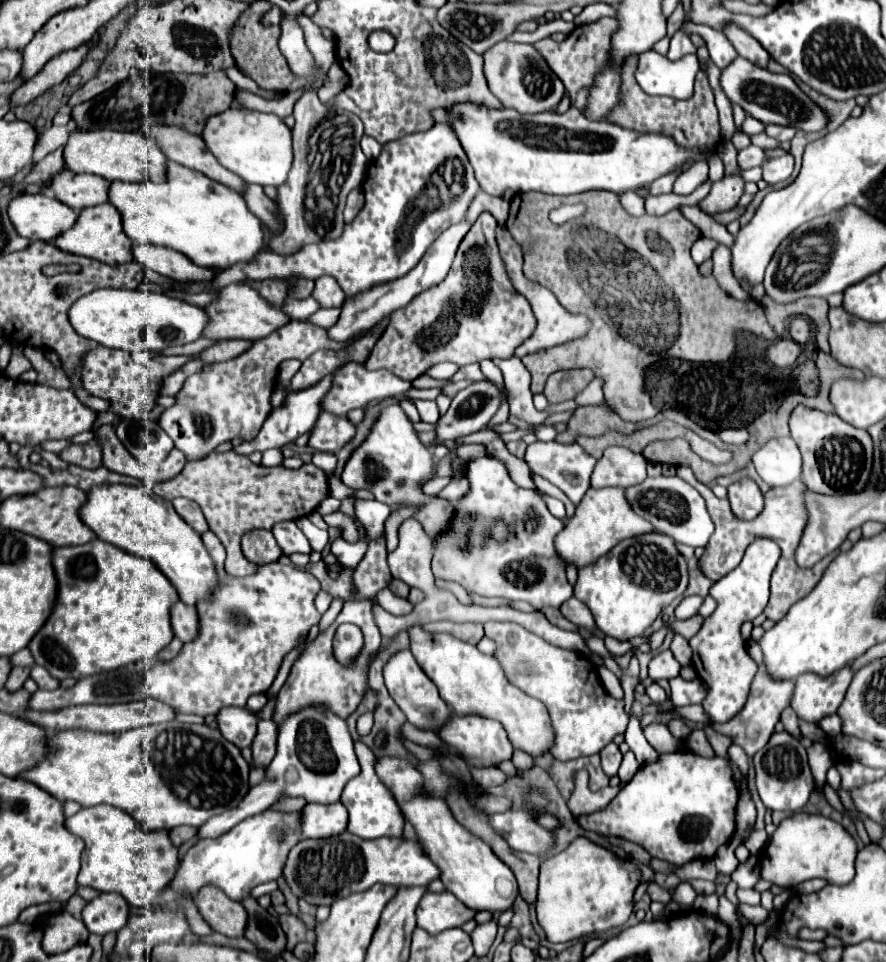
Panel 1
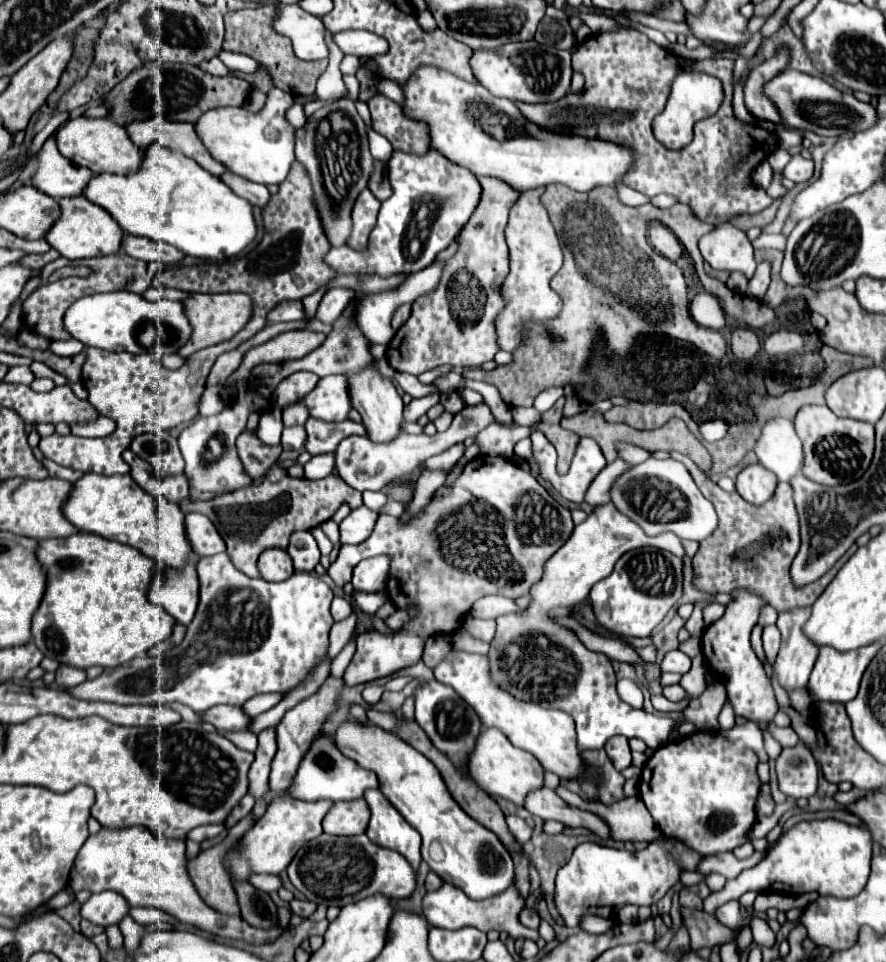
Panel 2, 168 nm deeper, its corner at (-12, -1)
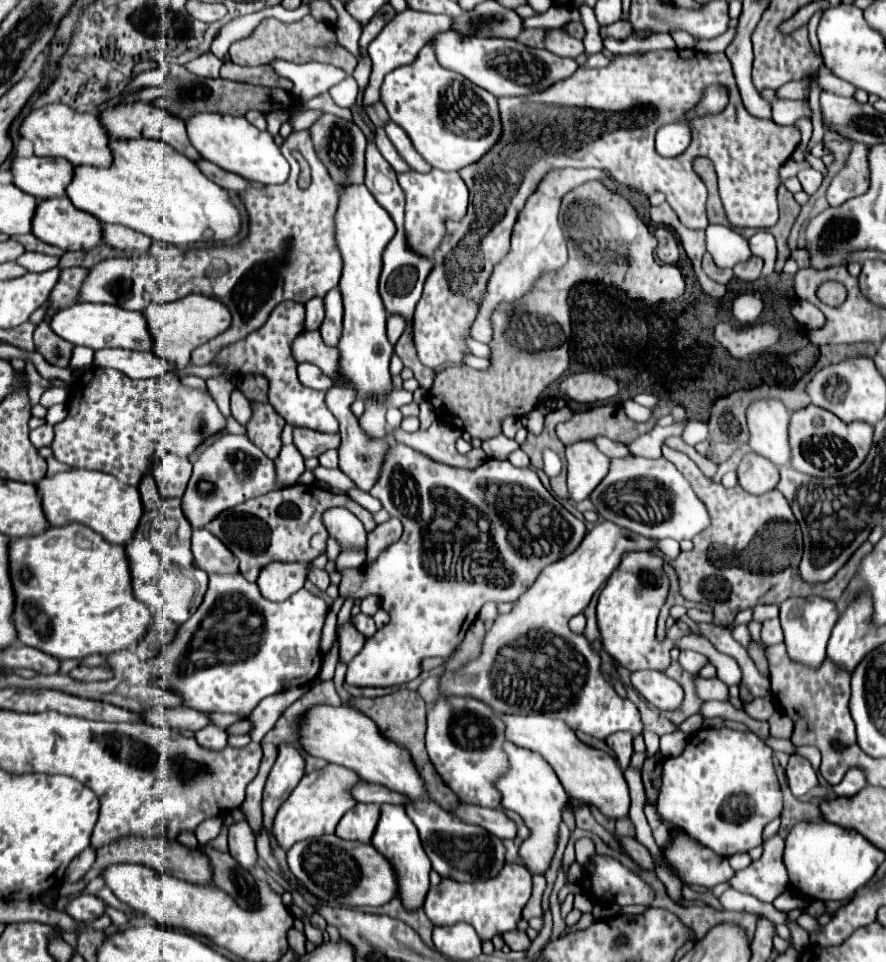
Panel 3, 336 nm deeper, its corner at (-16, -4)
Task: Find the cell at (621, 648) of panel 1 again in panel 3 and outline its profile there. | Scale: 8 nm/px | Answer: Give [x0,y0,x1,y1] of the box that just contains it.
[632,670,684,712]

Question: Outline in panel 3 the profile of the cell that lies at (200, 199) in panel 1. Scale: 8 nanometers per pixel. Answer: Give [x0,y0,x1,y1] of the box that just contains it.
[66,138,242,246]

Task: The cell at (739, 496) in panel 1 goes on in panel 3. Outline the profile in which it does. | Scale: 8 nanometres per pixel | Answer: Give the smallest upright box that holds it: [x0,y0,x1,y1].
[738,452,778,494]

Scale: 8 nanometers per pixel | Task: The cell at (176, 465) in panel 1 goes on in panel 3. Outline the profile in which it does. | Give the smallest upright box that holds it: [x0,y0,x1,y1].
[126,498,208,624]

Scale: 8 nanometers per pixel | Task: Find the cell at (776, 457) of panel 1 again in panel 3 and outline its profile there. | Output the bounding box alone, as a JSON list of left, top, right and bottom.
[748,398,792,468]

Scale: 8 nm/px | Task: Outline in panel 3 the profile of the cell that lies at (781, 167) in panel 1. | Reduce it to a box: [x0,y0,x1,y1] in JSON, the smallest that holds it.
[798,168,822,194]

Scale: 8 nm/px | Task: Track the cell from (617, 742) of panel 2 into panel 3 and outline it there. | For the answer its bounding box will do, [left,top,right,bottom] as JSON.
[606,732,632,770]

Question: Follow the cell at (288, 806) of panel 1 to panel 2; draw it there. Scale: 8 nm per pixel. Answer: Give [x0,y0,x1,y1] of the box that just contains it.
[186,814,255,915]

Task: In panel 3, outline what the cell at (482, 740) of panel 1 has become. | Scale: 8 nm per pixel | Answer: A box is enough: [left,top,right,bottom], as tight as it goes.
[494,742,568,874]

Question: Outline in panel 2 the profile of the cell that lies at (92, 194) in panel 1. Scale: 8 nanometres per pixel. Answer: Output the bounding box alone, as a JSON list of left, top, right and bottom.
[32,137,94,199]

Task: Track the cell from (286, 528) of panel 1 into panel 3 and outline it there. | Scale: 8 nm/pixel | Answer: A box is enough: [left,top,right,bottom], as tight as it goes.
[306,562,330,590]

